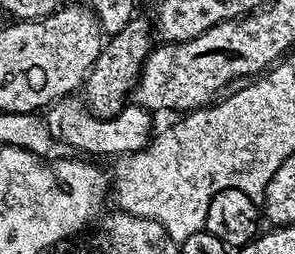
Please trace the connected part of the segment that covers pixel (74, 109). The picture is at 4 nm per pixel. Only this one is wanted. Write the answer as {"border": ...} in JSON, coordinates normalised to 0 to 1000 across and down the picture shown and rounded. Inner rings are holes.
{"border":[[[227,378],[200,386],[153,437],[149,469],[169,508],[173,535],[200,563],[241,575],[251,591],[281,591],[281,610],[373,606],[369,614],[410,614],[417,606],[458,606],[468,591],[498,587],[512,555],[508,465],[512,437],[492,433],[464,409],[431,409],[414,437],[376,465],[332,465],[305,437],[281,398],[261,382]]]}

